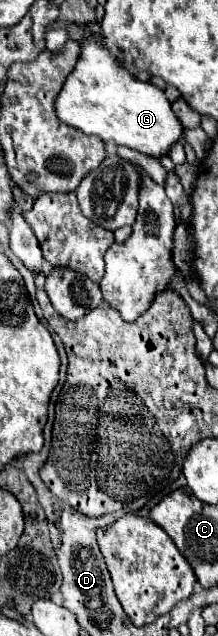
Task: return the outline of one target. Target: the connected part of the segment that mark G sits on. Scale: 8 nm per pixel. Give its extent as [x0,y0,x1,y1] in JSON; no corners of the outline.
[58,39,184,157]

